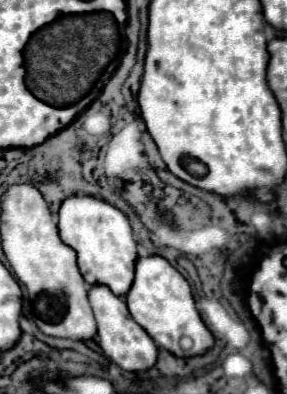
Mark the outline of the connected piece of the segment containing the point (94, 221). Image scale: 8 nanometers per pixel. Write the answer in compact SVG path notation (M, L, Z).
M69 196L59 208L59 236L77 252L77 266L85 282L105 284L117 296L127 294L133 284L137 246L121 210L95 196Z

